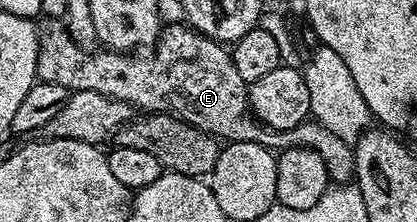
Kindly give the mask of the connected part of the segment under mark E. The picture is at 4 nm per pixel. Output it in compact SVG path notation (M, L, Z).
M177 23L167 24L165 28L161 30L160 36L153 46L152 52L154 54L151 57L142 57L146 55L131 55L130 53L116 53L113 51L90 51L81 49L73 39L70 38L70 32L65 29L61 24L54 25L51 29L43 28L38 38L38 81L55 81L60 87L64 87L67 91L73 91L79 93L80 91L96 91L100 95L106 95L111 97L113 101L123 101L128 103L135 110L145 111L146 113L167 113L170 117L180 119L184 123L188 123L192 127L196 127L200 131L210 134L215 139L221 139L223 142L229 143L232 141L243 141L244 143L260 143L265 149L271 151L281 151L283 149L291 149L297 145L305 145L307 149L316 151L320 155L320 159L324 159L326 164L326 170L330 172L331 182L334 183L346 183L354 177L354 150L349 144L346 144L342 139L338 139L336 135L332 135L331 131L328 131L327 127L321 125L318 120L307 119L298 125L294 129L269 129L268 126L262 124L257 117L254 116L250 108L250 94L248 92L248 83L244 79L240 79L239 73L236 71L236 67L232 63L230 58L230 49L225 44L212 40L210 37L206 37L204 34L198 32L196 29L190 28L189 24Z

